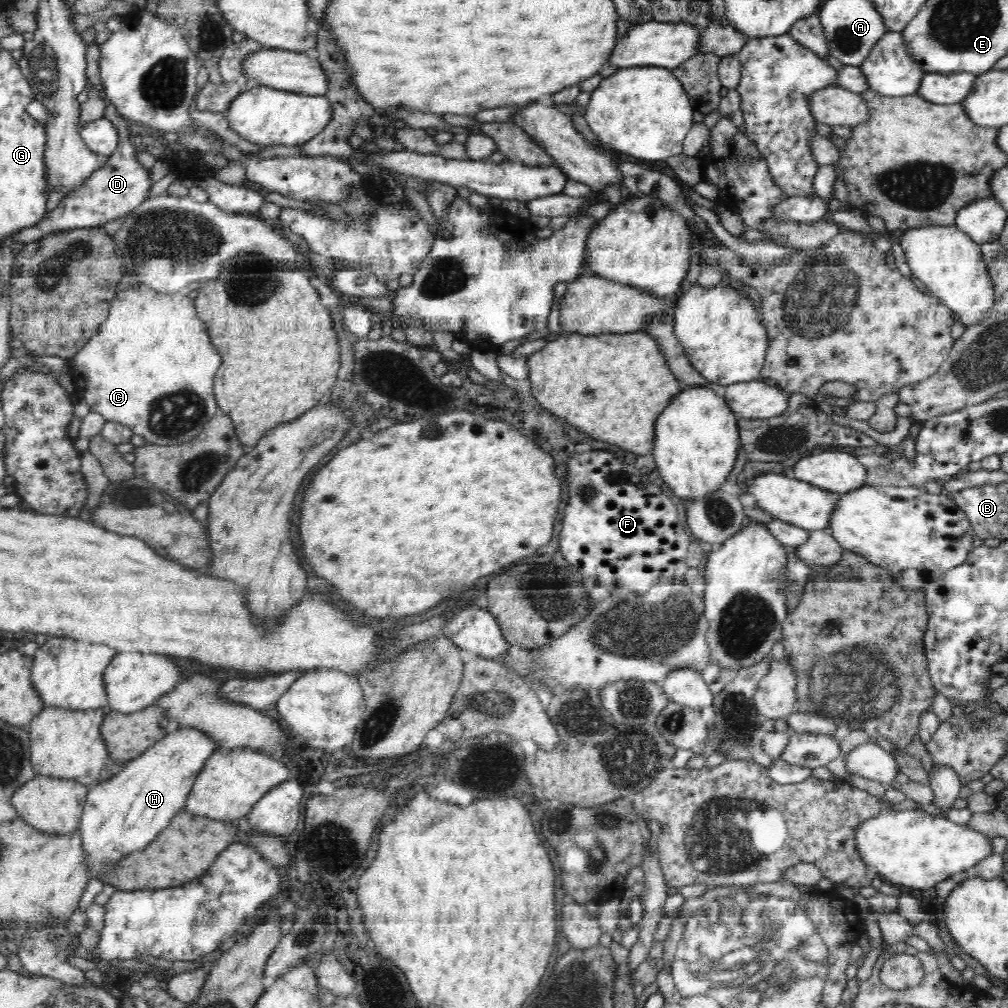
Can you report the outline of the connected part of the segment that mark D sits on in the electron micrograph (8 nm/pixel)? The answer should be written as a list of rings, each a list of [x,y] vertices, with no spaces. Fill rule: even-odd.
[[[96,41],[87,44],[86,62],[87,62],[87,81],[94,84],[98,89],[100,97],[106,101],[106,112],[104,117],[110,119],[120,135],[120,143],[114,154],[107,158],[105,166],[102,166],[98,171],[90,174],[85,178],[84,184],[76,186],[68,192],[68,195],[62,198],[60,205],[52,212],[46,212],[44,219],[36,222],[34,226],[24,228],[24,230],[15,233],[12,236],[12,241],[29,243],[38,239],[44,238],[49,234],[59,230],[70,229],[91,229],[92,227],[100,227],[112,220],[119,220],[121,217],[132,213],[138,206],[141,206],[149,197],[150,188],[152,188],[152,180],[150,179],[150,171],[140,165],[135,156],[135,149],[132,147],[132,135],[126,130],[127,124],[131,121],[126,119],[109,103],[103,94],[103,86],[101,85],[99,73],[101,45]]]

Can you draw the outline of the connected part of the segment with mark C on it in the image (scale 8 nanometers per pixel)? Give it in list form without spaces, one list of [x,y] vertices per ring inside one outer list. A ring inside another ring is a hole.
[[[136,284],[136,286],[117,292],[112,299],[105,321],[100,323],[95,334],[71,358],[70,375],[74,379],[74,384],[76,384],[78,397],[86,400],[86,404],[90,407],[89,412],[97,412],[104,415],[106,421],[115,421],[130,427],[133,434],[138,434],[138,436],[145,438],[146,443],[156,444],[158,446],[176,446],[179,443],[190,442],[190,440],[204,430],[208,422],[216,414],[219,414],[219,407],[213,393],[213,386],[214,376],[216,376],[216,370],[220,368],[222,358],[216,352],[216,348],[210,344],[206,330],[207,323],[199,318],[193,300],[188,297],[186,290],[166,293],[164,291],[156,291],[151,286],[147,286],[147,284]]]

